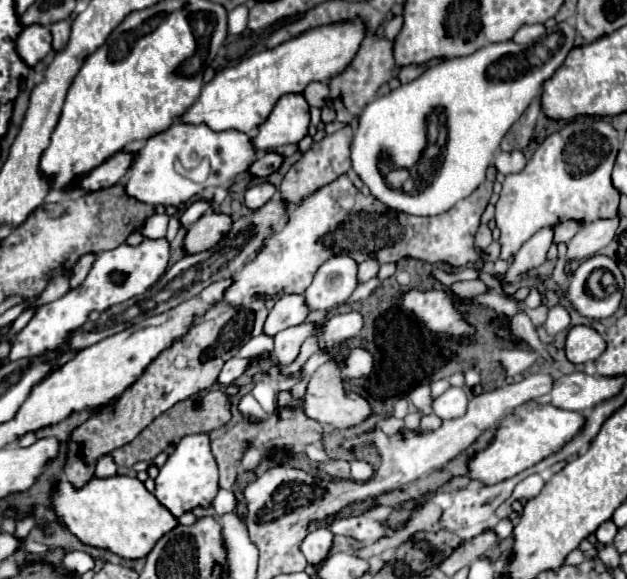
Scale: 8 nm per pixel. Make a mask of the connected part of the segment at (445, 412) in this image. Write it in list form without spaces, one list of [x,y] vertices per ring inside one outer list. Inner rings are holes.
[[[450,387],[450,389],[446,389],[446,393],[442,393],[440,397],[434,399],[432,409],[440,419],[456,419],[466,413],[466,403],[468,403],[468,397],[466,397],[464,389]]]

